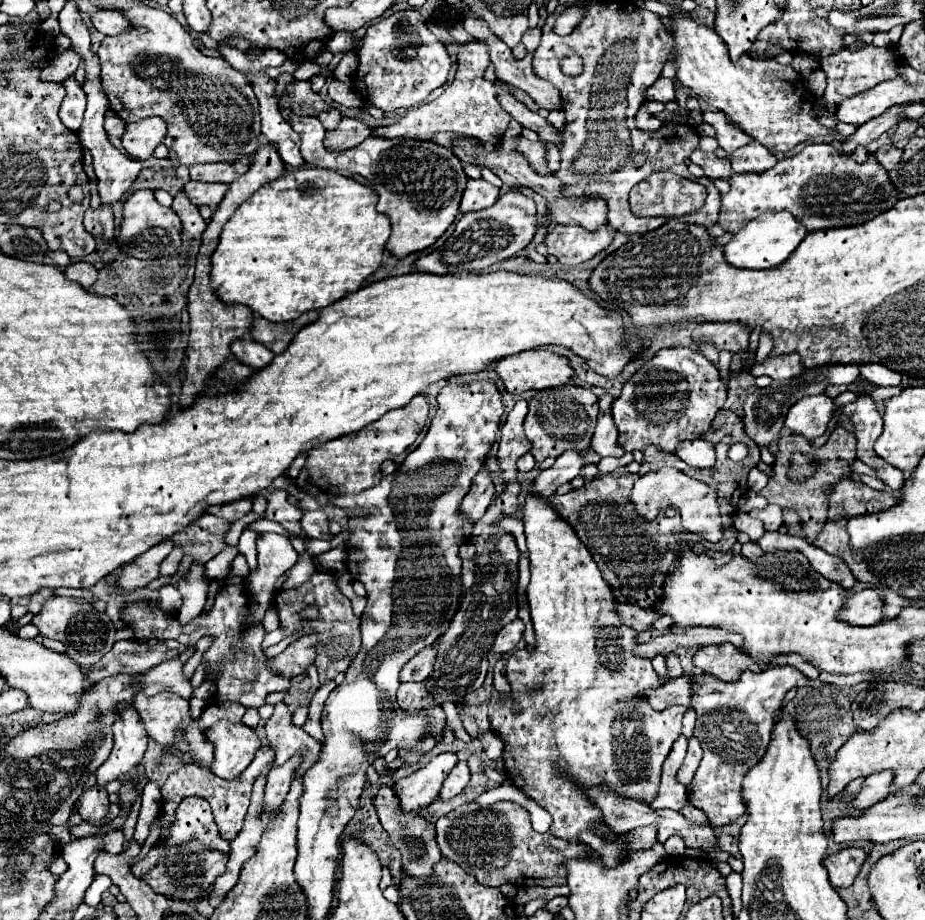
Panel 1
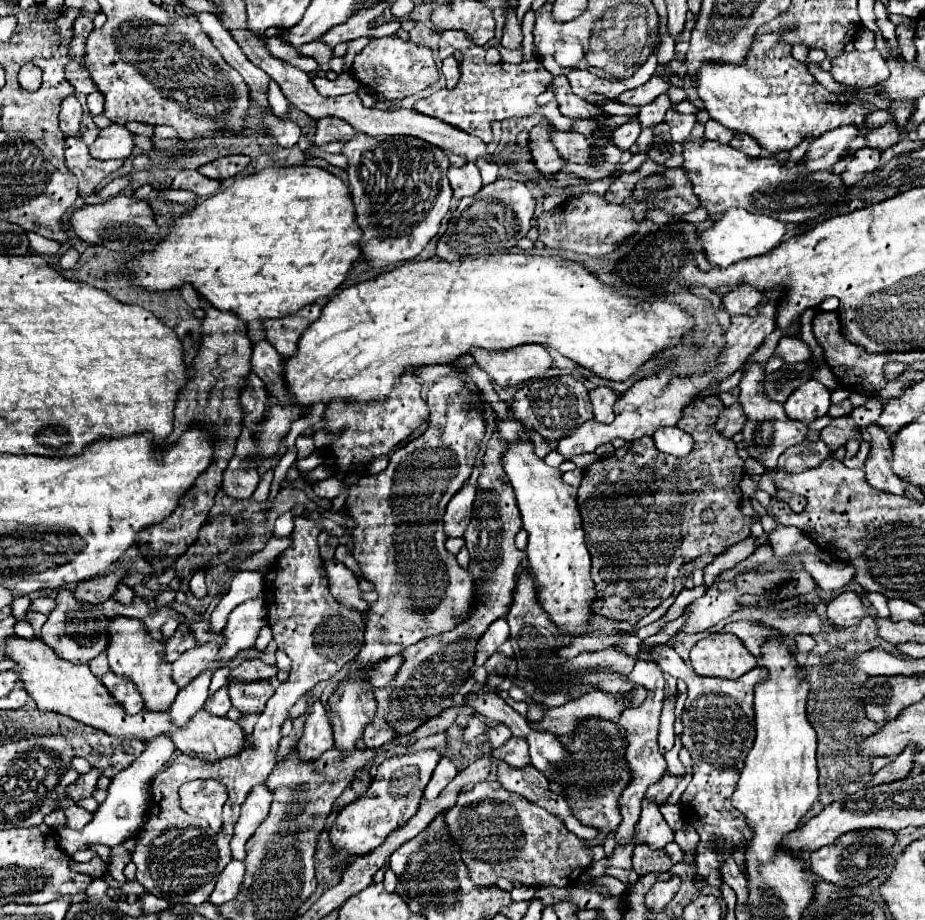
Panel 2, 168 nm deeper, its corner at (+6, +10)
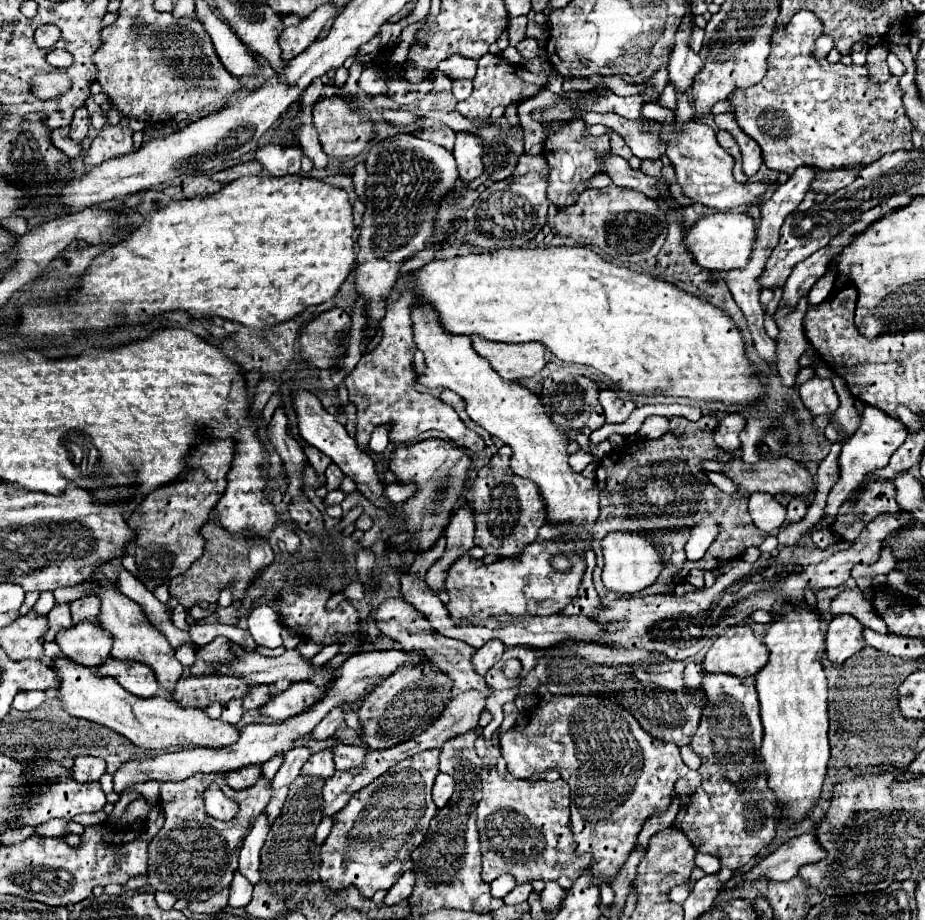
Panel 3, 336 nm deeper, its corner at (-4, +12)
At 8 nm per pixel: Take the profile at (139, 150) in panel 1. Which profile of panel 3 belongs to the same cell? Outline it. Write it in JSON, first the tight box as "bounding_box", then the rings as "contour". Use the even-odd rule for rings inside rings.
{"bounding_box":[84,124,132,168],"contour":[[[122,124],[104,126],[100,134],[92,140],[84,156],[84,164],[90,168],[90,166],[106,162],[108,158],[128,154],[130,150],[132,150],[132,128],[130,126],[122,126]]]}

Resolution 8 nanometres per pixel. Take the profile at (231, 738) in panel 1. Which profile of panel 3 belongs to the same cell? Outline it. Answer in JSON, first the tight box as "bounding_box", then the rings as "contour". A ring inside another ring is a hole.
{"bounding_box":[54,658,238,750],"contour":[[[58,658],[54,666],[56,674],[60,674],[60,690],[58,698],[62,700],[68,714],[76,718],[84,718],[102,726],[108,726],[110,730],[116,730],[118,734],[124,734],[132,744],[146,748],[146,750],[162,750],[170,746],[206,746],[206,748],[224,748],[236,742],[238,730],[232,724],[224,724],[222,720],[210,720],[204,710],[184,710],[182,706],[176,706],[176,702],[162,698],[162,696],[150,696],[150,698],[138,698],[134,694],[128,694],[124,688],[116,684],[112,678],[96,678],[96,672],[90,668],[84,668],[80,664],[68,662],[68,658]]]}

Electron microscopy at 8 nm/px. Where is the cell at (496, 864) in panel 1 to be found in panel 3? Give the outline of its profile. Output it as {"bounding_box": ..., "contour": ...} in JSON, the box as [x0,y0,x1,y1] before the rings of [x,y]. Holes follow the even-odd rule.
{"bounding_box":[478,767,590,890],"contour":[[[496,767],[480,773],[482,800],[478,804],[478,830],[482,844],[482,880],[492,882],[502,874],[512,874],[516,884],[534,880],[554,880],[568,890],[590,866],[576,856],[576,842],[570,830],[570,788],[560,778],[556,782],[516,779],[509,772],[501,777]]]}

